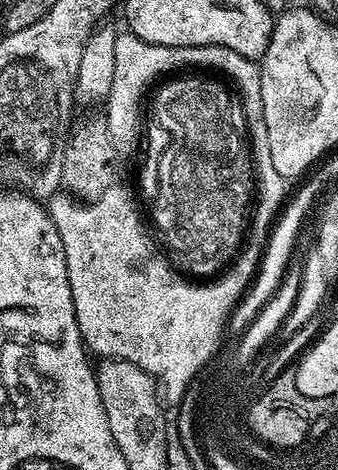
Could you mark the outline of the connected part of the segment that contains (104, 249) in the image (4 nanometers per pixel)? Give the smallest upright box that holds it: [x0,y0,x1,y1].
[45,31,289,403]

